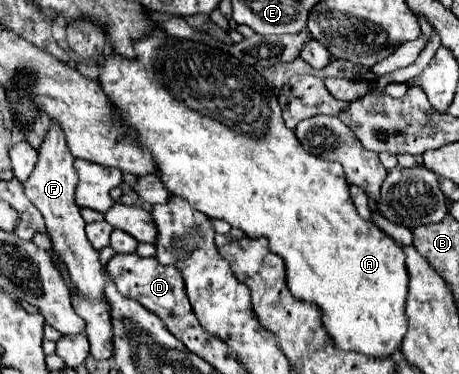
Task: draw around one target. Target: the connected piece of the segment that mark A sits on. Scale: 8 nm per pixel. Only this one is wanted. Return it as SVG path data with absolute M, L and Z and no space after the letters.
M152 31L148 37L136 39L134 41L134 51L136 51L136 59L128 59L122 57L118 53L112 53L108 57L100 59L100 87L106 93L110 105L114 107L114 113L120 117L122 125L128 125L136 131L138 137L138 145L142 145L144 151L148 151L154 161L156 161L156 175L160 177L162 185L166 189L170 189L172 195L180 195L186 201L190 201L190 205L202 213L206 213L212 219L224 219L228 221L232 227L242 229L246 233L246 237L250 239L258 239L264 237L268 239L268 249L276 255L280 255L286 263L286 283L288 289L292 291L292 295L296 299L302 301L310 301L316 303L322 309L322 319L324 319L324 327L326 331L334 337L336 345L340 349L346 351L358 351L364 355L372 355L372 357L384 357L384 355L392 355L394 351L400 349L402 337L406 335L406 315L404 315L404 307L406 307L406 289L408 289L408 273L406 273L406 263L404 263L404 253L402 249L394 243L392 237L388 237L384 231L380 231L372 221L364 221L358 217L354 203L350 199L348 193L348 183L344 179L344 171L340 163L332 163L332 161L324 161L318 159L310 153L304 151L304 147L300 145L300 141L296 139L294 131L288 129L282 121L282 111L280 105L276 101L276 93L268 87L268 83L264 81L264 77L242 65L242 61L238 61L234 55L226 53L220 47L212 47L208 43L202 41L192 41L192 39L176 39L176 37L168 37L162 31Z

